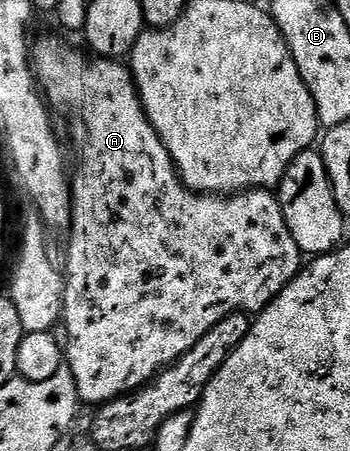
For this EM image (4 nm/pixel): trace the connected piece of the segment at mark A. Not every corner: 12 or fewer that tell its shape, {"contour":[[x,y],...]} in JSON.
{"contour":[[33,42],[83,147],[61,326],[134,394],[301,255],[270,189],[197,194],[130,69]]}

